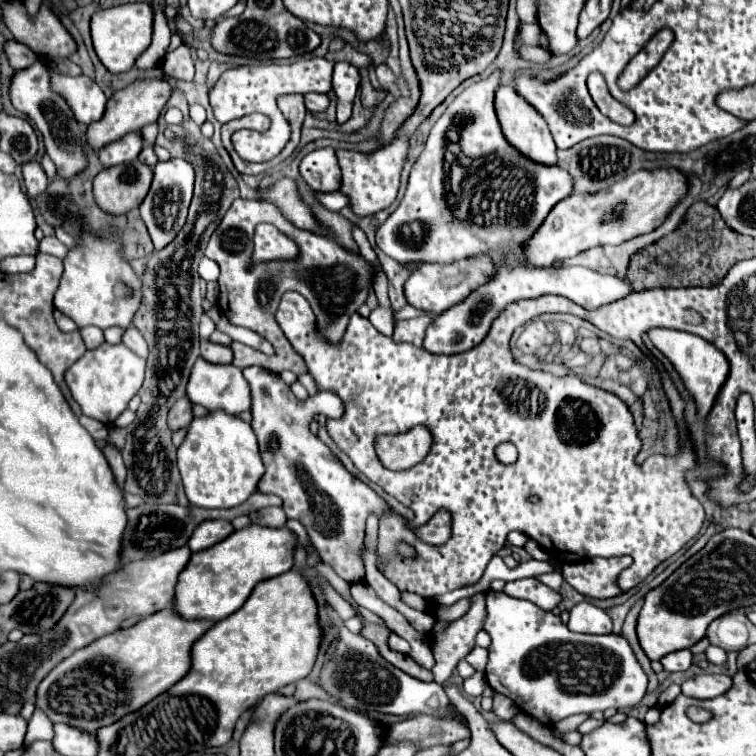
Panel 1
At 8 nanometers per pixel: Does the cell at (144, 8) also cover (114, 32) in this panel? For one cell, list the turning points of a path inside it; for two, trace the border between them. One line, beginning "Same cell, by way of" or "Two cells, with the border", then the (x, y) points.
Same cell, by way of (140, 20)

